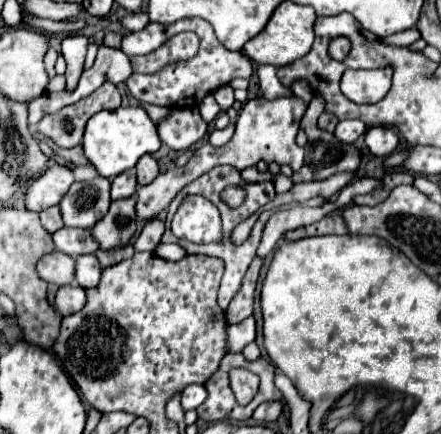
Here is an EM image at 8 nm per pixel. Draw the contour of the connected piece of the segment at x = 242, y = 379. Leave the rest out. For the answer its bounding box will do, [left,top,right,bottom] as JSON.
[229,368,259,405]

